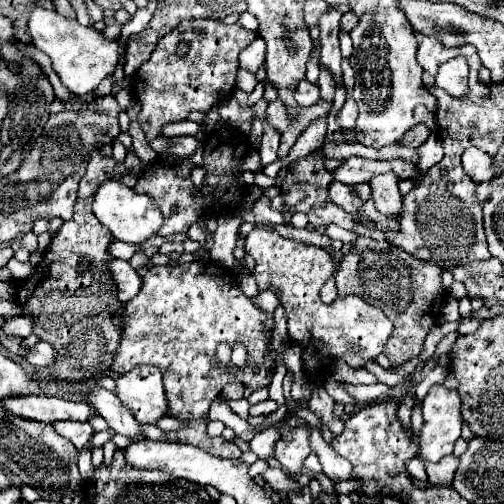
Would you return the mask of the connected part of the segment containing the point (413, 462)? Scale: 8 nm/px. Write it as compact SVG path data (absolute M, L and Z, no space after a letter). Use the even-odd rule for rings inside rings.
M415 457L407 461L406 468L411 474L411 476L413 476L414 478L417 478L423 481L426 481L428 479L428 476L425 471L425 467L423 466L423 463L418 457Z

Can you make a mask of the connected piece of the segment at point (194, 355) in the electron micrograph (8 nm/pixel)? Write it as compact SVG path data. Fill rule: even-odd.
M203 260L179 264L179 266L151 266L143 276L141 292L131 302L125 304L125 328L121 334L121 346L117 350L117 356L111 368L117 374L125 374L129 372L129 368L135 368L141 364L157 366L163 374L163 384L169 398L169 414L175 418L189 418L189 420L203 418L207 416L207 410L213 398L221 394L221 388L227 382L237 380L249 386L251 390L257 390L269 384L267 370L275 366L275 360L267 356L271 326L273 326L273 318L267 318L253 306L251 298L247 298L239 290L231 270L225 270L219 264L203 262ZM223 340L229 342L231 346L237 342L243 342L247 346L247 358L251 356L255 360L255 366L253 368L243 366L241 370L235 370L221 364L215 356L215 348ZM255 368L259 368L257 374L253 372Z

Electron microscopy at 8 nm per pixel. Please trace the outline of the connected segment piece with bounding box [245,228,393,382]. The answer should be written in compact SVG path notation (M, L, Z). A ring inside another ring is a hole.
M253 228L245 238L245 252L255 258L251 276L259 290L279 290L279 302L285 310L289 340L303 348L303 374L309 380L325 382L335 360L345 360L351 368L363 368L375 360L393 334L391 320L359 296L337 298L331 304L321 302L319 290L335 272L335 262L327 250L287 240L269 228Z

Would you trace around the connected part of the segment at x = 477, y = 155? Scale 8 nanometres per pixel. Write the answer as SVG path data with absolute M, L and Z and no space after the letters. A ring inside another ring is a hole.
M467 148L463 152L463 168L477 184L495 176L493 172L493 158L479 148Z

